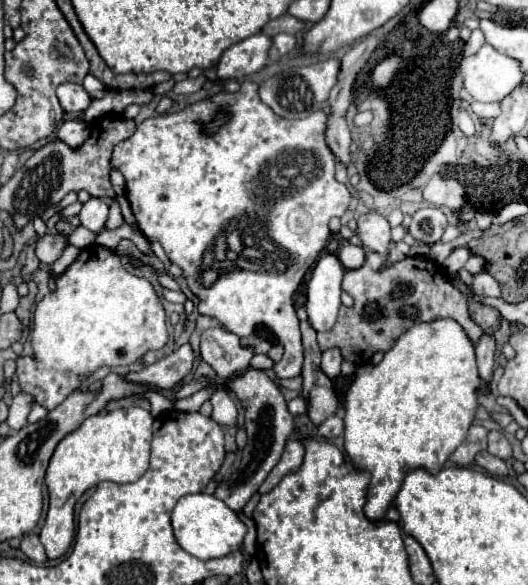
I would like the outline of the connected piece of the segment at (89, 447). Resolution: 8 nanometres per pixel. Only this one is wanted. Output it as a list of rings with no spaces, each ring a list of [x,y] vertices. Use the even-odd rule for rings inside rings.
[[[128,407],[128,409],[106,411],[106,413],[98,413],[98,415],[92,415],[92,417],[84,419],[84,423],[76,431],[68,433],[58,443],[44,477],[44,483],[49,493],[49,507],[44,527],[40,531],[40,541],[46,547],[48,559],[58,559],[58,557],[62,557],[68,551],[68,547],[70,547],[70,543],[74,539],[74,505],[88,489],[96,487],[102,481],[134,483],[136,479],[140,479],[144,475],[144,471],[148,469],[148,461],[150,461],[152,421],[154,419],[152,419],[150,411],[146,411],[142,407]]]

